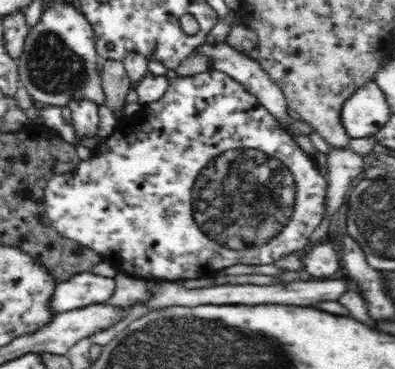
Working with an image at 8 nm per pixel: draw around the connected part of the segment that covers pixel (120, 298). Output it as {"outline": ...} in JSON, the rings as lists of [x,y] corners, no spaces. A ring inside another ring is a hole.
{"outline":[[[122,273],[116,275],[115,288],[112,297],[105,301],[106,305],[126,308],[136,303],[147,300],[155,290],[149,290],[146,287],[146,280],[136,278]]]}

